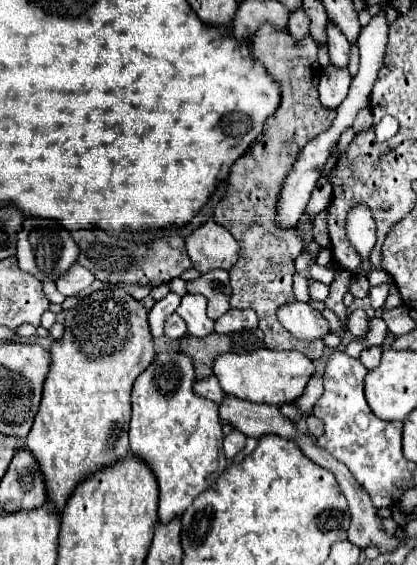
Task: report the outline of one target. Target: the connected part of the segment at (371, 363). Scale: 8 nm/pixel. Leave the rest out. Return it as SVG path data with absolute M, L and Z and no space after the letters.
M372 346L372 348L366 348L360 352L360 362L368 368L368 370L374 370L374 366L380 364L380 354L382 350L378 346Z

